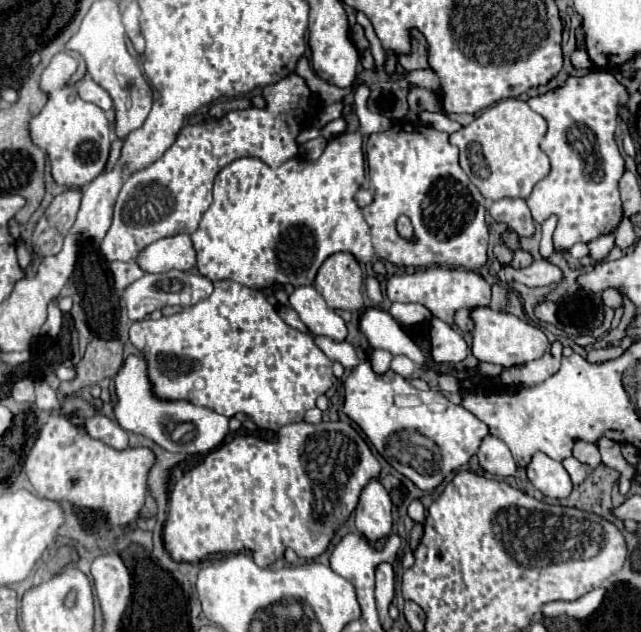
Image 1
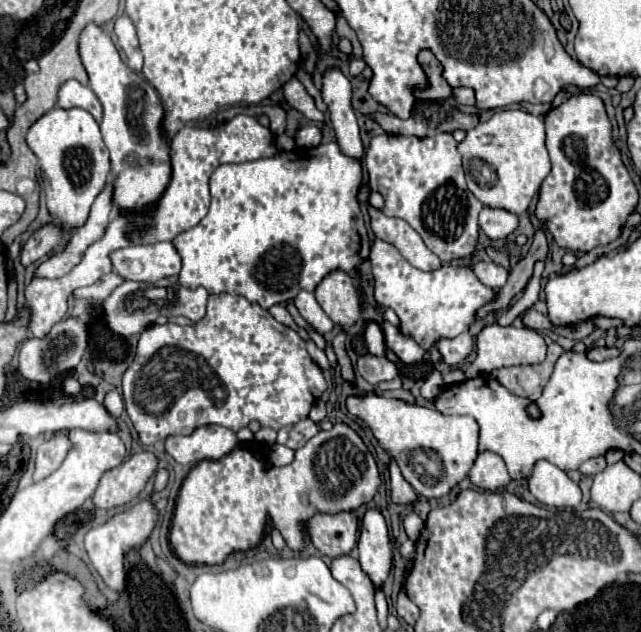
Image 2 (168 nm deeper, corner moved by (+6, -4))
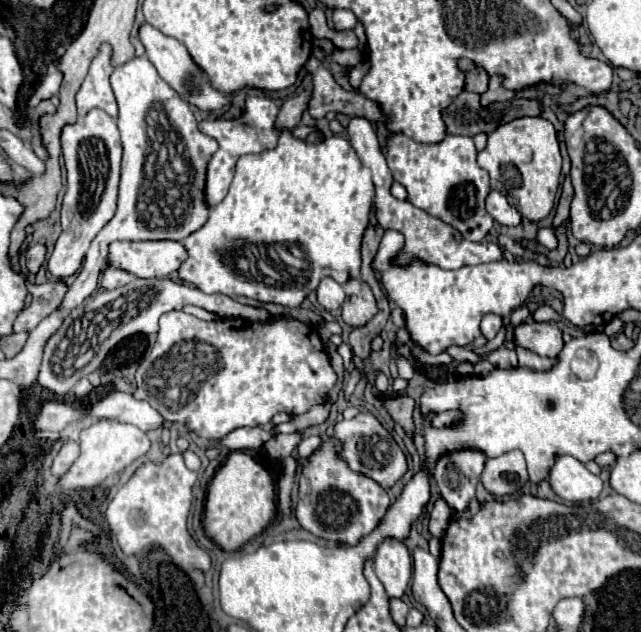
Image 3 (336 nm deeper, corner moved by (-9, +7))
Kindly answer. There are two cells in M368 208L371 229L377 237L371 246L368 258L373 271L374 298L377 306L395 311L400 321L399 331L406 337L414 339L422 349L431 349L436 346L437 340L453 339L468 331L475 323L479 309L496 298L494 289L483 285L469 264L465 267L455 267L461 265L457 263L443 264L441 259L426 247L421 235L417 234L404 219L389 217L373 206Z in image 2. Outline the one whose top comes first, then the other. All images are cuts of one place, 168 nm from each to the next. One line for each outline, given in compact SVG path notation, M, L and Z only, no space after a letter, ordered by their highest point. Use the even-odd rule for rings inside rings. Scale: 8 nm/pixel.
M373 206L368 208L375 237L395 246L413 267L421 271L435 271L444 265L441 259L426 247L421 235L404 219L389 217Z
M375 239L369 253L369 262L373 271L374 298L379 308L391 308L399 317L399 331L411 337L422 349L431 349L436 346L437 340L453 339L461 333L468 331L475 323L479 309L496 298L494 289L483 285L477 275L473 273L469 264L465 267L457 263L447 263L435 271L421 271L417 269L399 253L395 246L386 243L381 239Z

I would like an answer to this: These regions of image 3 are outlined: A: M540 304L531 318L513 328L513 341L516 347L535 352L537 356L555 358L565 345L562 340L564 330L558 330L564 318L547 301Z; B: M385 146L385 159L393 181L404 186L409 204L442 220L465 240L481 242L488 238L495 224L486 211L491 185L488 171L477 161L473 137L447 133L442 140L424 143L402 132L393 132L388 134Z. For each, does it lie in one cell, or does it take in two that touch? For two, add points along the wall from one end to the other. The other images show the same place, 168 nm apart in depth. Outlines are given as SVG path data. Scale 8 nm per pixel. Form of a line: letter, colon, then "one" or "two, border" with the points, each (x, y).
A: two, border (531, 318), (537, 321), (549, 321), (559, 324)
B: one

